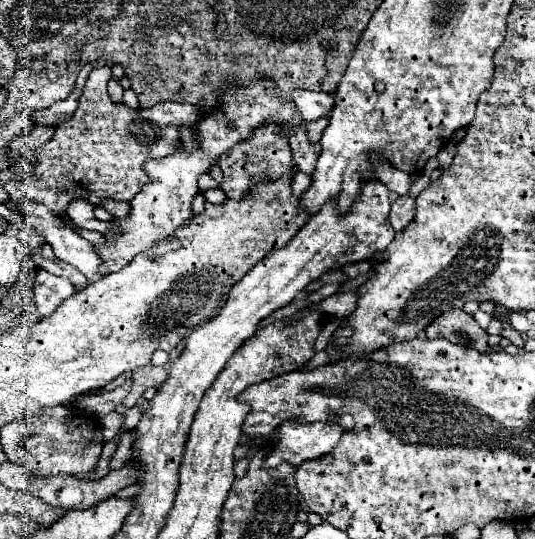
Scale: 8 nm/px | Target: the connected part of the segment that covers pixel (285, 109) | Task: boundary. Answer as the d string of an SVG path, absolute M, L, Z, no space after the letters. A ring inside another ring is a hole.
M260 78L254 84L242 86L242 84L218 84L214 90L220 98L220 104L214 110L204 110L204 116L196 122L194 126L194 138L198 142L196 150L186 150L182 142L174 144L174 154L160 158L160 160L150 160L146 162L144 170L148 176L148 182L142 186L142 190L128 202L130 204L130 214L126 218L112 218L114 228L104 234L106 244L98 246L94 244L96 254L100 256L102 264L98 266L100 274L110 274L118 272L124 268L136 254L146 254L146 256L158 256L164 254L166 250L174 250L178 242L174 242L174 232L186 226L186 222L194 216L190 210L192 198L198 192L198 176L208 172L212 164L218 162L218 158L236 146L242 140L248 140L252 132L260 126L266 126L270 122L276 122L278 132L292 130L288 136L294 162L300 172L304 174L314 174L314 162L318 160L318 144L312 144L306 136L306 120L300 118L298 108L294 106L292 100L286 100L280 96L276 90L274 82L268 78Z

